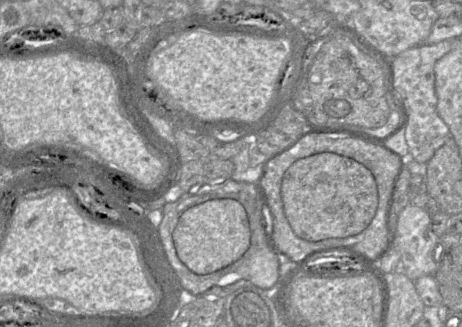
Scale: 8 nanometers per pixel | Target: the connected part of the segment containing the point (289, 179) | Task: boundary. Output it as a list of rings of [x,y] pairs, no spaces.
[[[330,152],[295,161],[283,175],[281,198],[293,232],[310,242],[357,235],[369,226],[378,208],[372,172],[353,159]]]

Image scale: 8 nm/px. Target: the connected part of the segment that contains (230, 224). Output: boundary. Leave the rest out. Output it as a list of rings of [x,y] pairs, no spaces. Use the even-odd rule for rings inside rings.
[[[212,199],[184,211],[173,231],[173,242],[181,262],[193,273],[206,275],[239,260],[249,249],[251,229],[249,217],[233,199]]]

